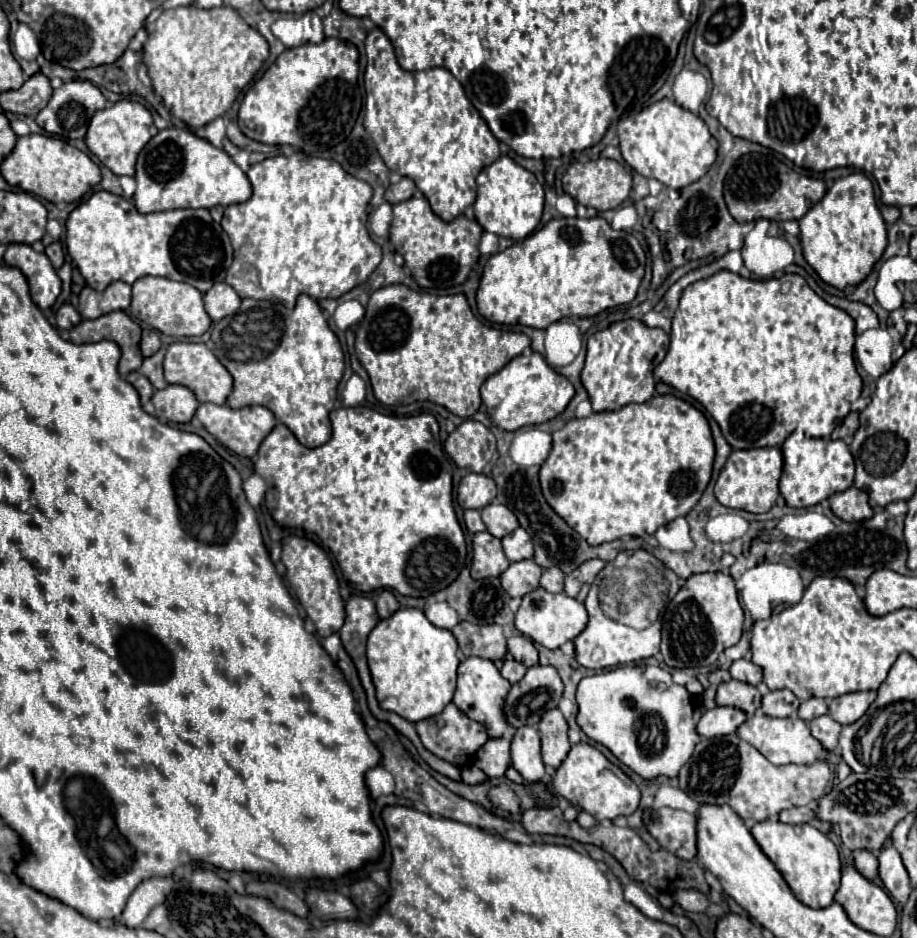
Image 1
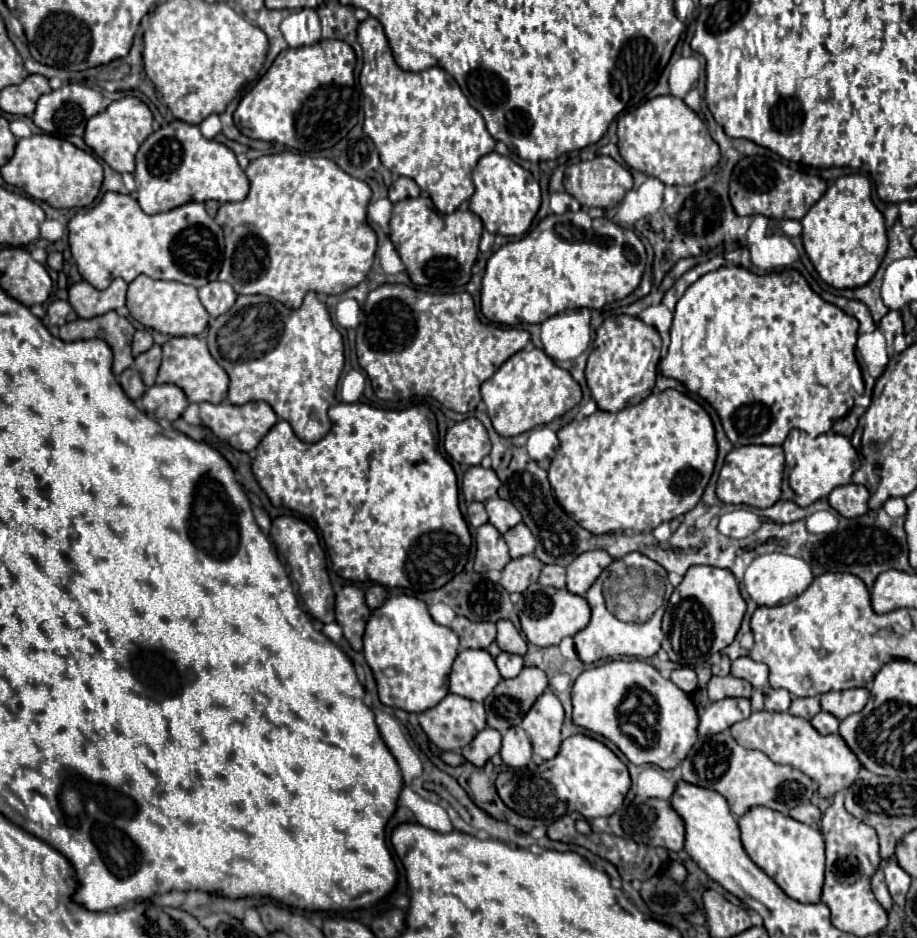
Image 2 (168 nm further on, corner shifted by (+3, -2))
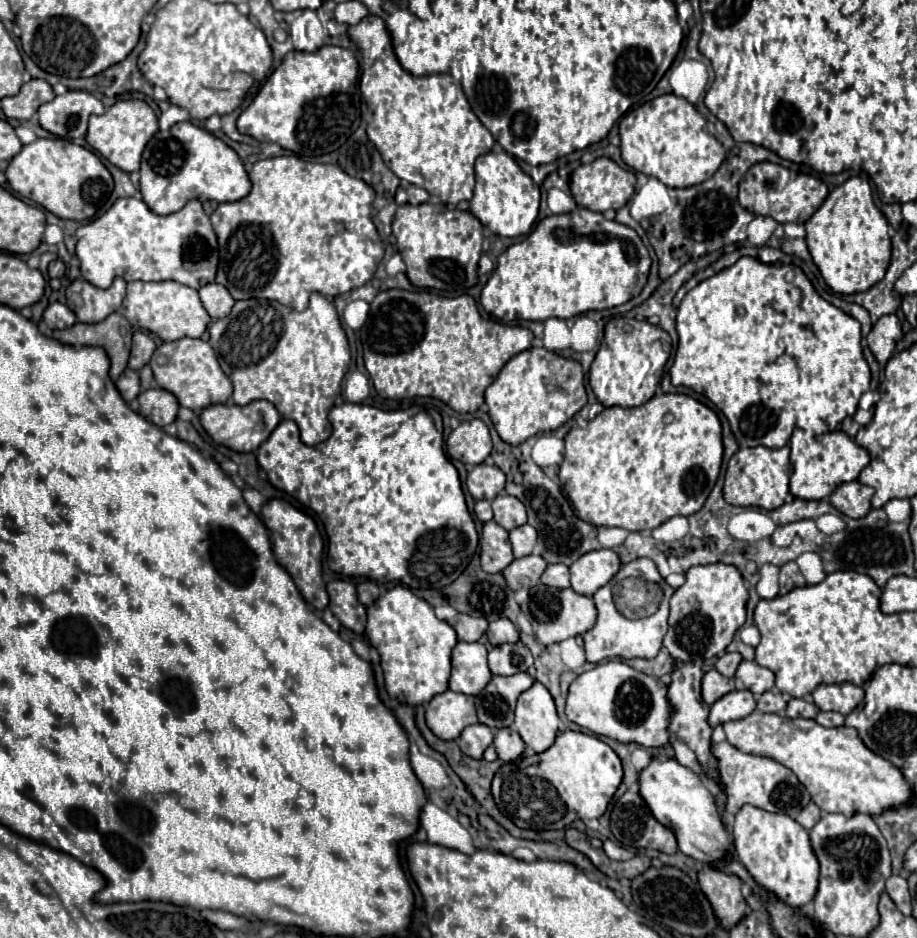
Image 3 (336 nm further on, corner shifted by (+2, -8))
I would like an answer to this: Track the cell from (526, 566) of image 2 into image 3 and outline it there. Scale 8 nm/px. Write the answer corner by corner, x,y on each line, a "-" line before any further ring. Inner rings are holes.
524,556
516,558
512,564
504,568
504,578
512,590
520,588
532,588
538,584
542,572
546,570
546,562
542,556

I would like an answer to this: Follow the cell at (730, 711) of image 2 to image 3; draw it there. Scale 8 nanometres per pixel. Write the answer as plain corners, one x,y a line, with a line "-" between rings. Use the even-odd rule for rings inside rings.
732,690
710,706
708,722
712,726
718,726
728,720
740,720
748,716
754,708
756,708
756,700
750,690

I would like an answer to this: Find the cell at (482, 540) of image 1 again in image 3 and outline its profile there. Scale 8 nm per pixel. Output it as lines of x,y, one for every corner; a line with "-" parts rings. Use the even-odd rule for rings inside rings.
494,520
486,522
482,528
480,560
482,560
482,568
490,574
502,572
514,560
512,544
508,542
508,532

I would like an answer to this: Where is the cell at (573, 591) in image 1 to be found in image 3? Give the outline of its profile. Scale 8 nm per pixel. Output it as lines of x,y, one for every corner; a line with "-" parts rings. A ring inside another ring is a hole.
592,550
570,566
570,586
580,594
594,596
598,588
614,578
620,566
620,556
614,550

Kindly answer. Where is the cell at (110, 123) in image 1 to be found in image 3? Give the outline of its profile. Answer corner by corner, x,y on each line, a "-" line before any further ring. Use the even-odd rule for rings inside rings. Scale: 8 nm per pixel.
120,100
114,106
110,106
104,114
100,116
92,114
86,140
96,152
100,152
114,166
118,166
124,172
134,172
140,168
140,156
144,146
156,132
158,132
158,118
144,100

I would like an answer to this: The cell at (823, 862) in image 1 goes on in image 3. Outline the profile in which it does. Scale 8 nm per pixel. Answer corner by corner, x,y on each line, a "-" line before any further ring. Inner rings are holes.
746,804
734,816
732,836
740,864
750,872
760,888
788,906
804,906
812,902
818,888
820,864
812,852
808,832
796,820
786,814
772,814

